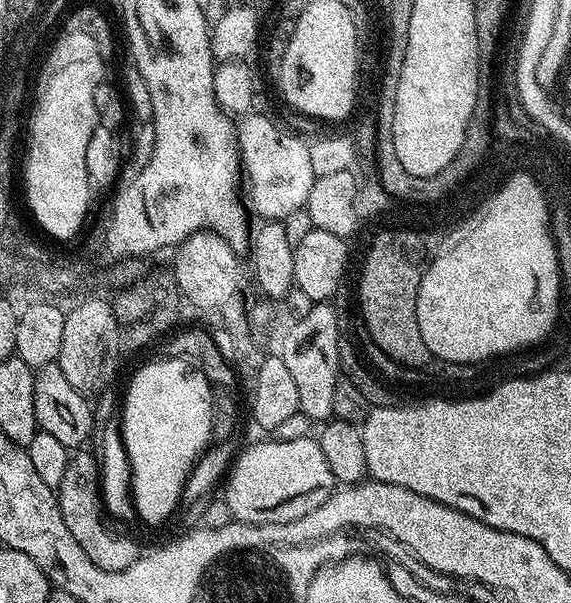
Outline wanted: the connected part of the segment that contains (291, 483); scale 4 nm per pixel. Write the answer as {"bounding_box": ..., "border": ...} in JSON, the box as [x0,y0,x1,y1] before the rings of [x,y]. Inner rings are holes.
{"bounding_box":[225,437,337,523],"border":[[[271,437],[268,443],[255,443],[244,451],[242,448],[229,468],[226,483],[225,498],[231,518],[237,523],[284,523],[305,517],[337,487],[321,445],[311,437],[297,441],[277,441]]]}

